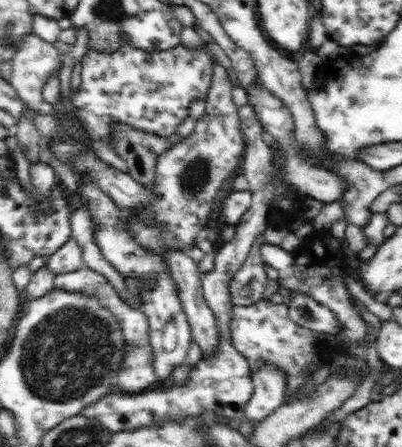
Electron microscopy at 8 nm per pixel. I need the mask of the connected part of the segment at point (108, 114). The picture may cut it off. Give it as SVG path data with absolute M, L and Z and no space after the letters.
M123 37L124 45L114 53L88 50L81 61L81 85L72 93L70 101L76 107L76 119L82 122L86 133L92 139L98 139L105 143L110 140L111 126L114 123L127 123L133 128L143 130L166 138L175 134L177 126L189 117L189 106L194 99L205 100L211 85L214 63L206 56L206 51L187 50L177 45L174 49L165 52L143 52L131 47L131 41Z

